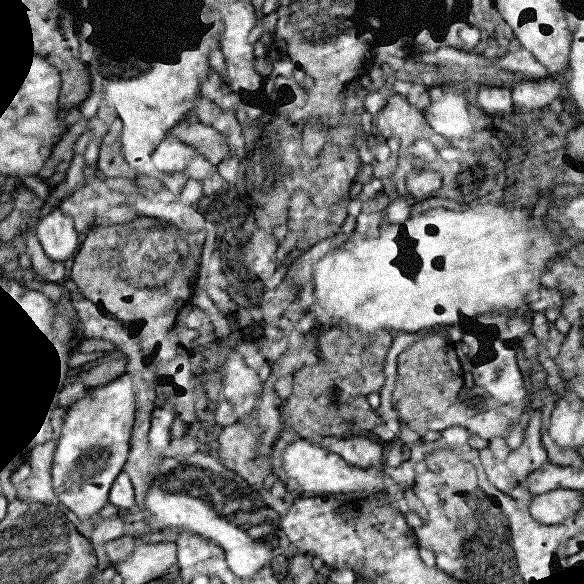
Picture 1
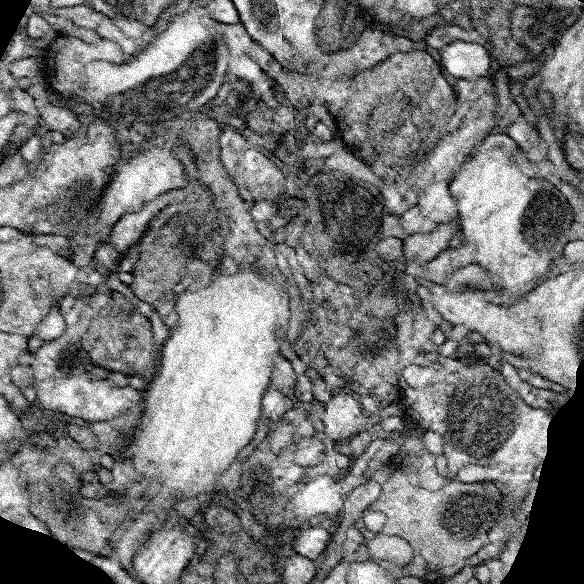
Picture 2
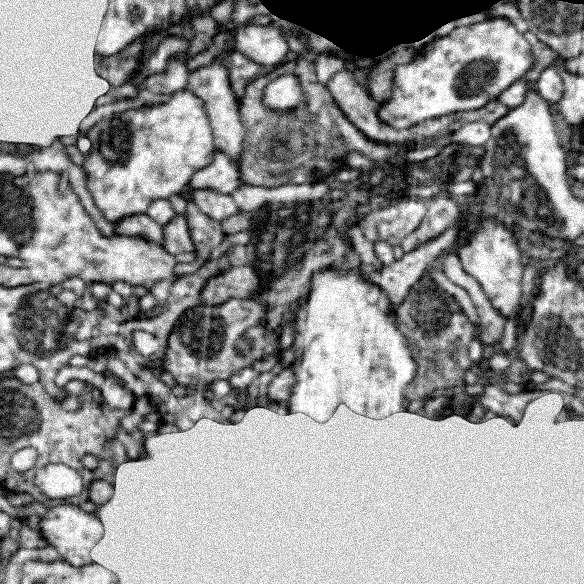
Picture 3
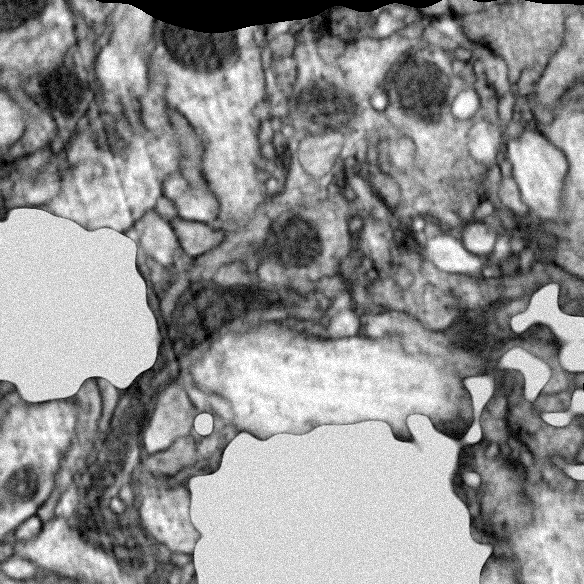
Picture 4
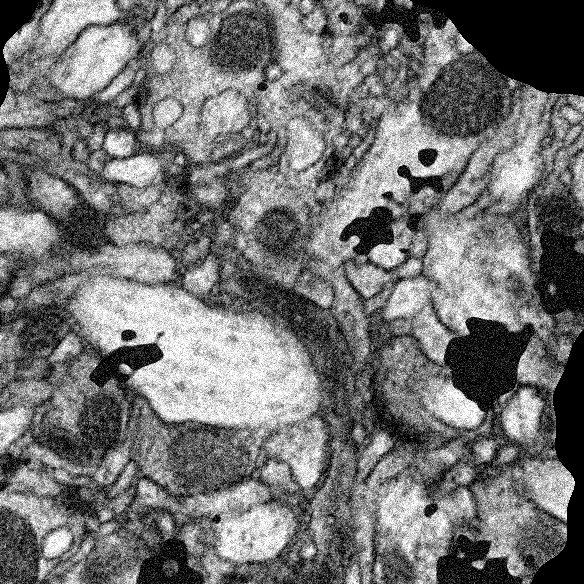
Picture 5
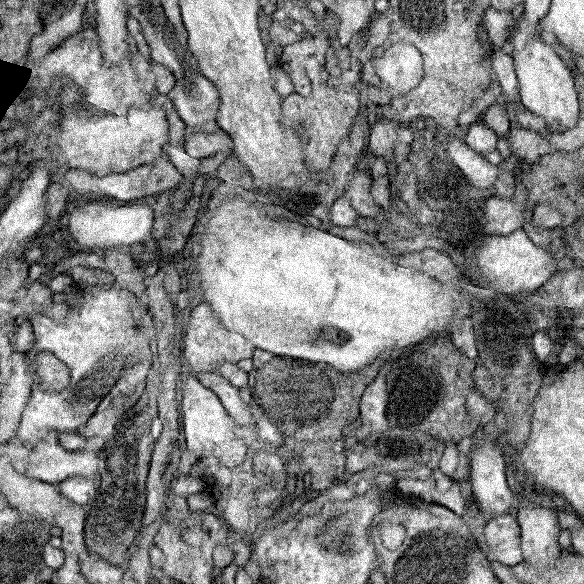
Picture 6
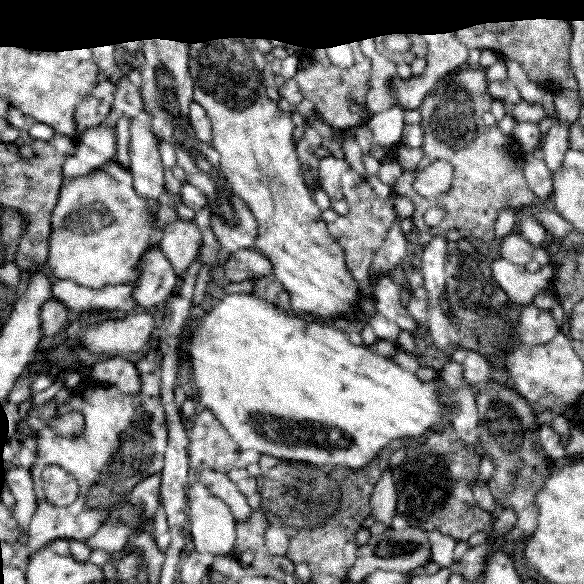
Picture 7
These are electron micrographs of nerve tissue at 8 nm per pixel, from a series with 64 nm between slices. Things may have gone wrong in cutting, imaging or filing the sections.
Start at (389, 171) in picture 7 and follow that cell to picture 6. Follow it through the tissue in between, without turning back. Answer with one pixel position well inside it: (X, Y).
(379, 28)

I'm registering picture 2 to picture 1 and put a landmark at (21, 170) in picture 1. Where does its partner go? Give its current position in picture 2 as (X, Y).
(542, 66)

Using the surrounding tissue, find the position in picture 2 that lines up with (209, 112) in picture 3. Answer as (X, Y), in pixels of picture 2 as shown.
(476, 142)

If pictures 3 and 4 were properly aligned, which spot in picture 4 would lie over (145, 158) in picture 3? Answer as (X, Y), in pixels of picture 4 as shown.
(126, 171)

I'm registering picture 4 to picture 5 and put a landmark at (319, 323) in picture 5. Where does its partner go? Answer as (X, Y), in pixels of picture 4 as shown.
(219, 300)

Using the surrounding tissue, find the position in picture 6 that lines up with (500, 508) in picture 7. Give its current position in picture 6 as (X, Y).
(492, 413)

